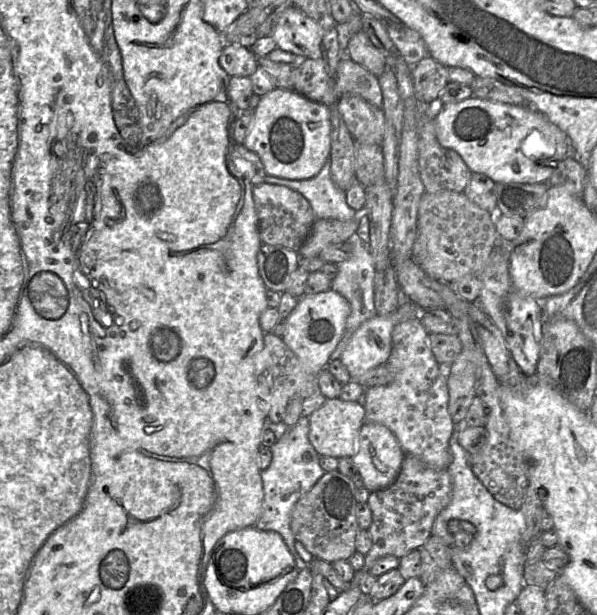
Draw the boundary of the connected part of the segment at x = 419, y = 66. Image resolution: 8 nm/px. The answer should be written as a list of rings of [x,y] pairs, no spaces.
[[[430,55],[412,67],[411,75],[415,96],[421,103],[437,101],[441,92],[449,83],[448,67],[436,61]]]

